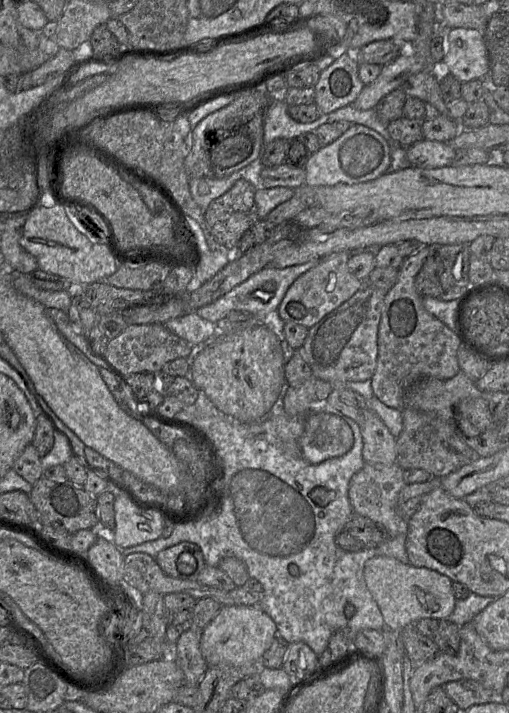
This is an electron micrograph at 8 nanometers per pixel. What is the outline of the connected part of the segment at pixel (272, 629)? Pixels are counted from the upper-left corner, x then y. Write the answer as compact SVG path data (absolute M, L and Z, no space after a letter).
M223 605L218 614L202 630L200 649L209 666L260 663L265 651L278 636L275 622L258 606Z

